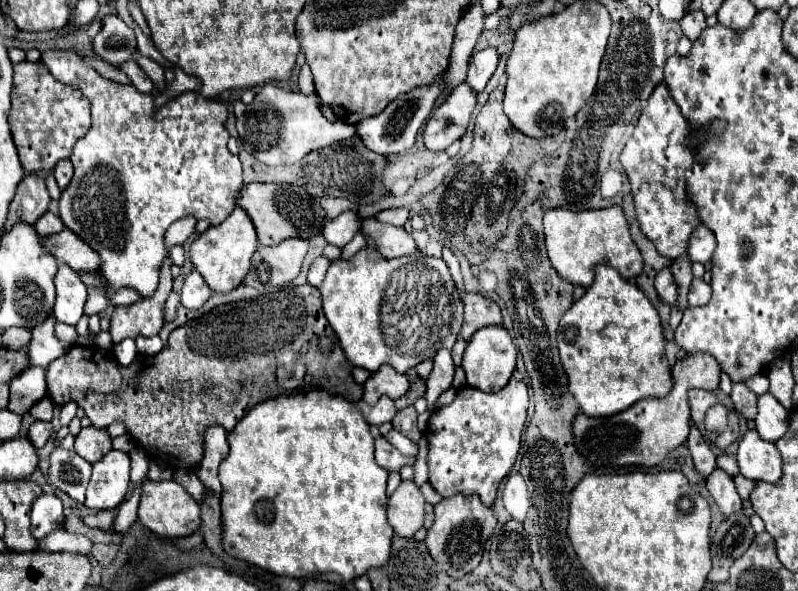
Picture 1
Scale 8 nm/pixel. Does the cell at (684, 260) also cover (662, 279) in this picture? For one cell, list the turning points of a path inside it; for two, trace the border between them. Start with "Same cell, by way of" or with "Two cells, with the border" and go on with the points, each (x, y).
Two cells, with the border (670, 268), (670, 271), (672, 272), (674, 279), (676, 280), (678, 290), (678, 300), (675, 306)

